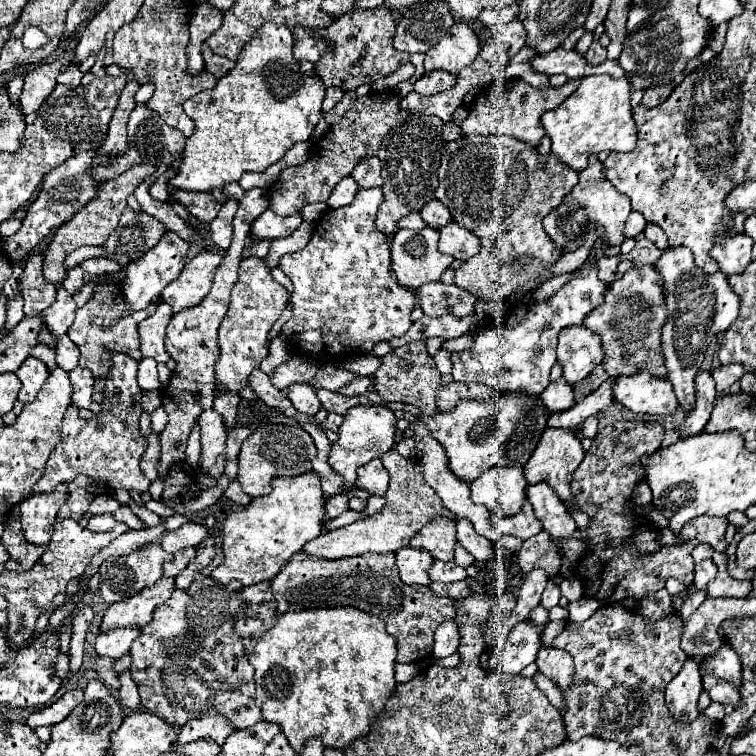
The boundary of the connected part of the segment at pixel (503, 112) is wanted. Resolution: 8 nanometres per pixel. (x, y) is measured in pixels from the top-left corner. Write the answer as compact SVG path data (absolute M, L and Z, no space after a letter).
M505 80L501 88L491 88L491 92L481 92L477 100L471 106L469 116L463 120L461 130L465 136L489 136L489 134L505 134L519 138L521 142L529 146L537 146L539 140L543 138L543 128L541 128L541 114L557 108L565 98L571 96L571 92L577 88L579 80L569 80L563 86L547 86L547 90L539 90L529 86L523 80Z

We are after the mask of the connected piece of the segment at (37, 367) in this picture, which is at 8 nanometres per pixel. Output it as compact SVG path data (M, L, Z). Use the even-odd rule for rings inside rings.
M29 356L15 374L17 374L17 378L19 378L21 384L23 384L23 388L21 388L21 392L19 392L19 400L21 400L23 404L33 402L33 400L37 398L37 392L43 388L43 384L45 384L47 378L49 378L47 366L45 366L41 360L33 358L33 356Z

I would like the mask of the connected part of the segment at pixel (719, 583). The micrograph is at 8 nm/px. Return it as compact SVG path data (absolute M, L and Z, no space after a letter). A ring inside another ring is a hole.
M713 550L713 562L717 564L719 572L715 576L715 580L709 582L707 586L707 594L711 598L719 598L719 596L733 596L733 598L745 598L751 592L751 582L739 582L735 578L731 578L727 574L727 558L723 552Z

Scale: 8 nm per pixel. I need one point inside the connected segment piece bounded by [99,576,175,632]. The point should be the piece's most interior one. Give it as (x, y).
(136, 612)

